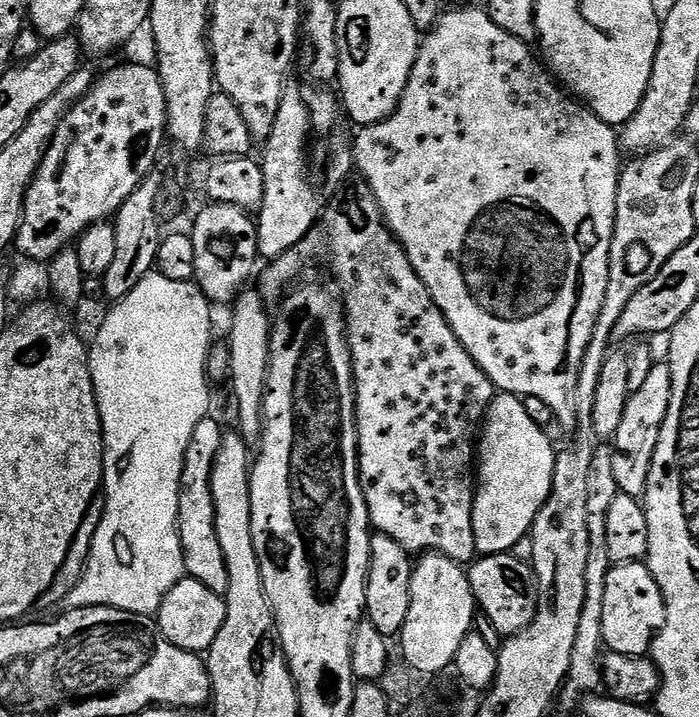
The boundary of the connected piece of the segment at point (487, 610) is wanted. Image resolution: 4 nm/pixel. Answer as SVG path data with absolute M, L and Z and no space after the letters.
M497 554L480 556L471 567L467 569L468 581L479 611L490 618L501 636L515 636L517 632L529 628L536 619L538 599L536 574L532 571L531 563L524 561L523 564L516 554Z

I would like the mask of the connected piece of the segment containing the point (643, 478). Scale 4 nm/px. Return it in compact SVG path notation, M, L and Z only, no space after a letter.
M653 364L650 374L646 374L644 385L628 397L626 410L622 414L622 423L618 426L612 448L614 482L618 482L623 495L637 498L644 495L654 450L658 446L660 431L670 410L671 397L672 372L667 364Z

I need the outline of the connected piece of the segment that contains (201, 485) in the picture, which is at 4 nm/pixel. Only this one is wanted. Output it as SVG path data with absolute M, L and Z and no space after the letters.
M205 418L198 422L198 426L194 426L194 438L190 438L190 446L186 450L180 483L180 541L187 575L202 582L202 586L223 594L228 590L228 575L226 558L222 554L222 546L218 546L218 534L214 530L212 467L225 429L212 419Z

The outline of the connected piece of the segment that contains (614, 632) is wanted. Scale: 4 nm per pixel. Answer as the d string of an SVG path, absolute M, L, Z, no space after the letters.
M647 563L618 564L609 567L606 578L606 598L602 598L602 628L605 645L620 655L647 657L656 636L664 629L666 606L658 582L654 582Z

